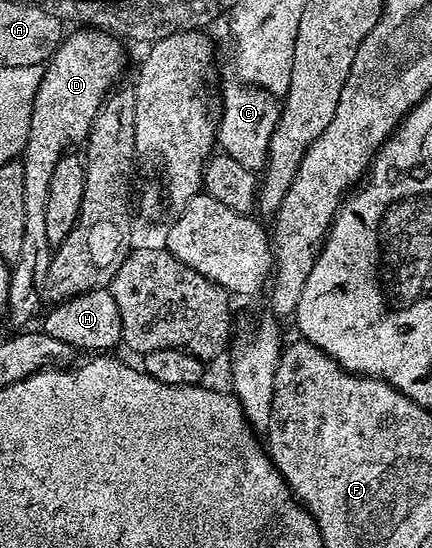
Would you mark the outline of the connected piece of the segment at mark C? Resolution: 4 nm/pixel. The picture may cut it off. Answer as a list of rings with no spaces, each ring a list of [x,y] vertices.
[[[235,82],[224,87],[224,108],[220,115],[218,111],[218,147],[223,154],[234,157],[238,165],[246,165],[246,169],[260,173],[268,164],[268,150],[280,120],[281,104],[277,96],[269,95],[261,87]]]

